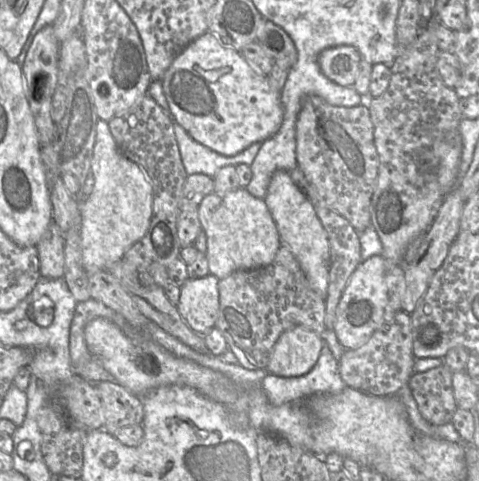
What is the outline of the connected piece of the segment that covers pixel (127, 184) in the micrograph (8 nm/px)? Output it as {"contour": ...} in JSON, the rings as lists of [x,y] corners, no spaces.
{"contour":[[[102,119],[97,121],[91,173],[94,177],[93,190],[86,198],[82,197],[81,193],[81,199],[79,199],[81,213],[80,249],[86,272],[107,270],[114,263],[120,261],[128,249],[144,237],[149,229],[153,212],[153,190],[151,183],[141,167],[122,153],[112,136],[108,122]]]}

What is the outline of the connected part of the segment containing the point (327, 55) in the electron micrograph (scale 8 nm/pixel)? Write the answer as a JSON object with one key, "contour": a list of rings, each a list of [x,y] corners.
{"contour":[[[353,46],[327,48],[318,55],[321,72],[332,82],[344,87],[354,85],[362,57]]]}

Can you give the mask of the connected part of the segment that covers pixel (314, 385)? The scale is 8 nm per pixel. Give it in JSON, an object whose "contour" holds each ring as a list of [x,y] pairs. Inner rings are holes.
{"contour":[[[325,342],[318,361],[307,374],[297,377],[268,374],[261,382],[261,388],[274,406],[301,401],[316,393],[339,393],[345,387],[338,360]]]}

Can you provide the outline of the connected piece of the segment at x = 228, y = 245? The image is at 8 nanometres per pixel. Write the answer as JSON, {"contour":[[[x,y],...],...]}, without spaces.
{"contour":[[[239,187],[224,196],[207,195],[198,206],[198,216],[207,237],[209,274],[219,280],[238,270],[270,265],[281,247],[280,235],[264,199],[252,196],[246,188]]]}

